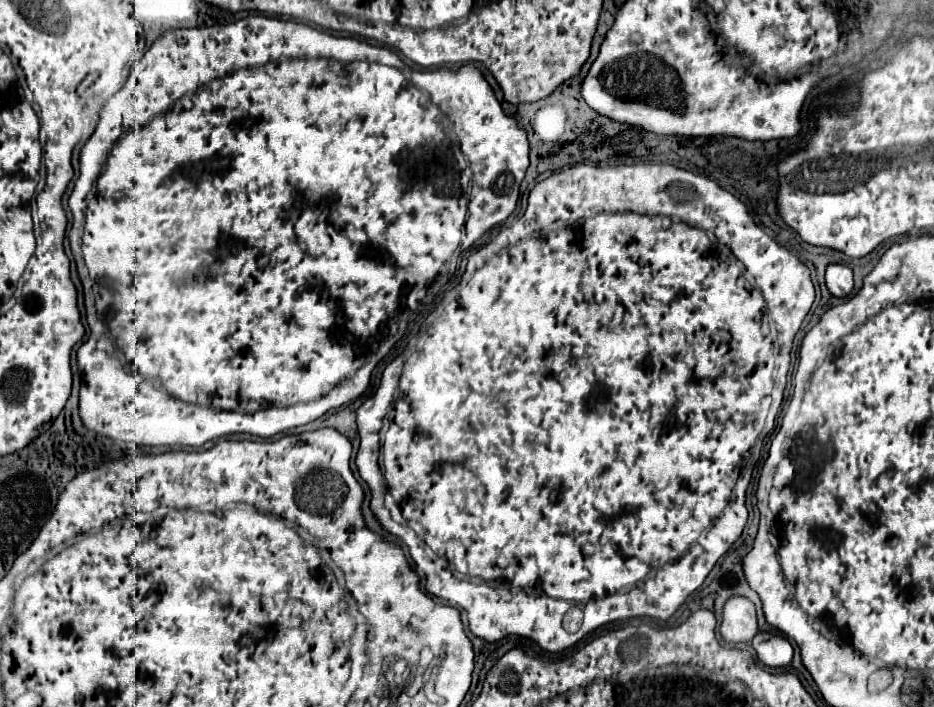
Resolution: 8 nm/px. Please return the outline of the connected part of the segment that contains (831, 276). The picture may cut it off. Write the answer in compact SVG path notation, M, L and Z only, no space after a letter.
M829 264L825 284L833 296L847 296L853 290L853 270L845 264Z

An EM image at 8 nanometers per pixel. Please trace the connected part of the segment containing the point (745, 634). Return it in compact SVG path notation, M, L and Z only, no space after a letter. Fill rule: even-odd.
M741 596L729 598L719 632L727 644L749 644L759 634L753 602Z

